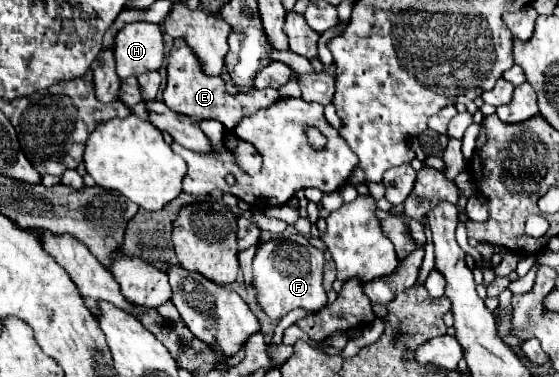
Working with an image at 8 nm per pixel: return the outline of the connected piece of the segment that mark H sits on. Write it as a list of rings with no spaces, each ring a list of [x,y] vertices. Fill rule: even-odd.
[[[132,22],[116,34],[116,72],[120,78],[160,70],[166,56],[166,42],[160,24]]]

